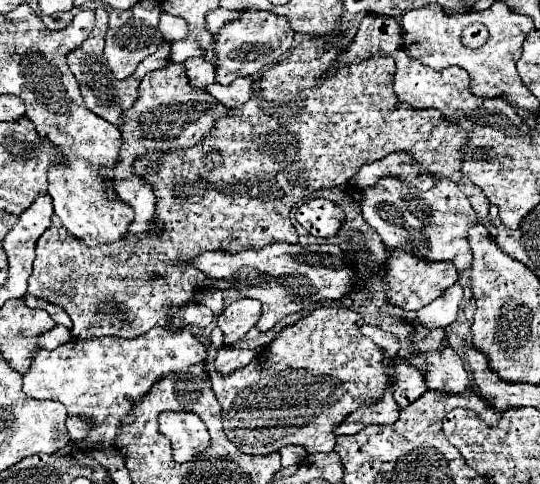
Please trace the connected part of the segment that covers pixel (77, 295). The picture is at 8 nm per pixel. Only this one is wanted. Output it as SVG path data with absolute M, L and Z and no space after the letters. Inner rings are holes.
M309 38L301 42L293 48L287 60L263 70L263 88L259 98L245 102L229 116L217 120L205 142L191 150L177 150L169 154L149 152L143 160L135 162L135 172L147 180L157 194L155 218L163 230L161 236L129 234L121 242L87 248L83 242L65 232L59 218L53 218L53 224L37 240L37 258L33 262L33 274L29 276L29 294L63 308L73 320L73 338L143 336L155 326L167 326L173 310L191 302L199 288L231 288L227 280L211 280L209 276L203 276L203 272L199 272L193 264L187 264L187 260L193 260L203 252L259 250L273 242L297 244L297 230L289 219L289 208L293 204L313 190L345 184L363 164L371 164L393 152L407 152L411 156L413 164L423 170L419 180L449 178L459 184L459 188L467 194L477 220L493 238L495 226L489 220L491 204L487 196L459 172L459 148L467 138L463 128L447 124L435 110L413 110L407 104L399 104L391 78L395 74L393 56L371 58L355 66L341 66L339 72L325 84L313 84L313 80L321 76L337 56L339 50L325 38ZM105 302L111 302L115 312L101 310L99 306Z

